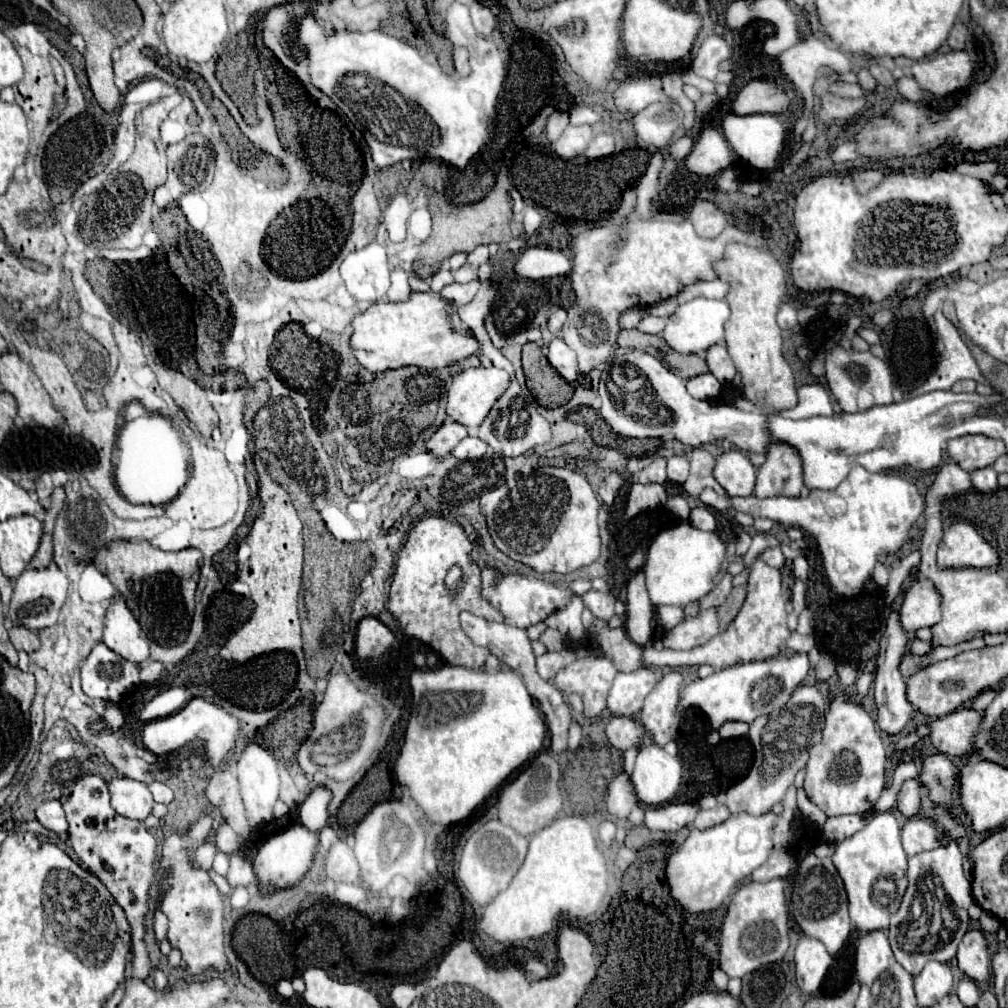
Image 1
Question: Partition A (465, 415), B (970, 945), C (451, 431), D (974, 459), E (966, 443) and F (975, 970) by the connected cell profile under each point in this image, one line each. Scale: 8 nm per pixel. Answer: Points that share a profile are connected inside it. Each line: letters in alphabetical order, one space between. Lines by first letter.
A
B F
C
D E

